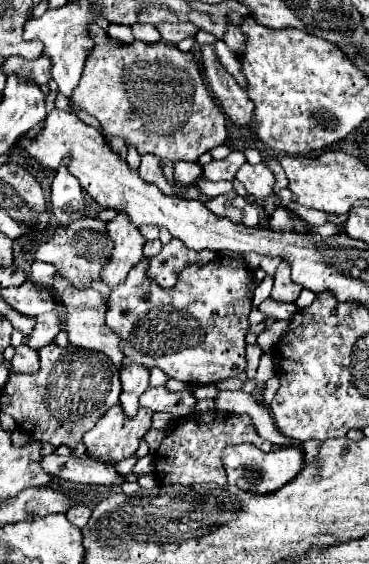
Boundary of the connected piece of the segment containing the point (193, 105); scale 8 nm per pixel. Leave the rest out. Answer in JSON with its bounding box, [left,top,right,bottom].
[72,25,226,163]

